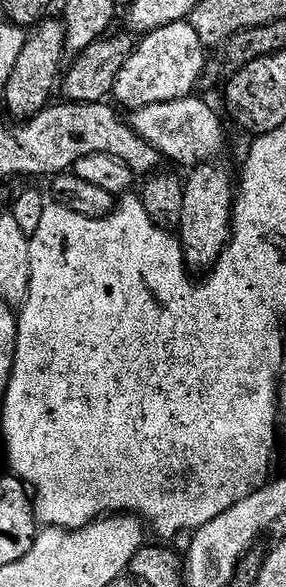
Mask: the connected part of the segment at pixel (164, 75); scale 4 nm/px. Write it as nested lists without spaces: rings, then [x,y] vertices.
[[[190,21],[146,32],[136,42],[135,52],[129,61],[125,61],[125,69],[121,69],[117,77],[114,98],[119,98],[127,109],[183,99],[199,87],[199,78],[203,76],[203,66],[206,64],[203,42],[201,37],[197,37],[197,29],[193,29]]]

